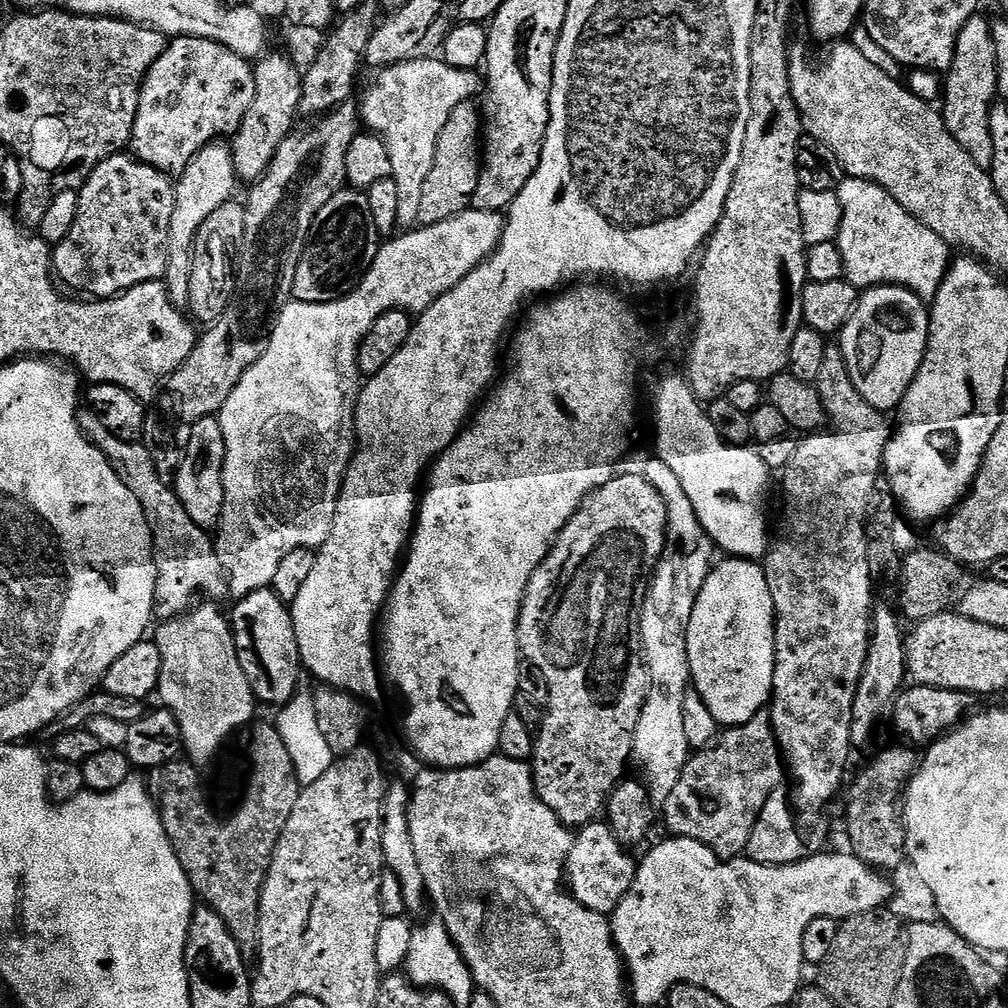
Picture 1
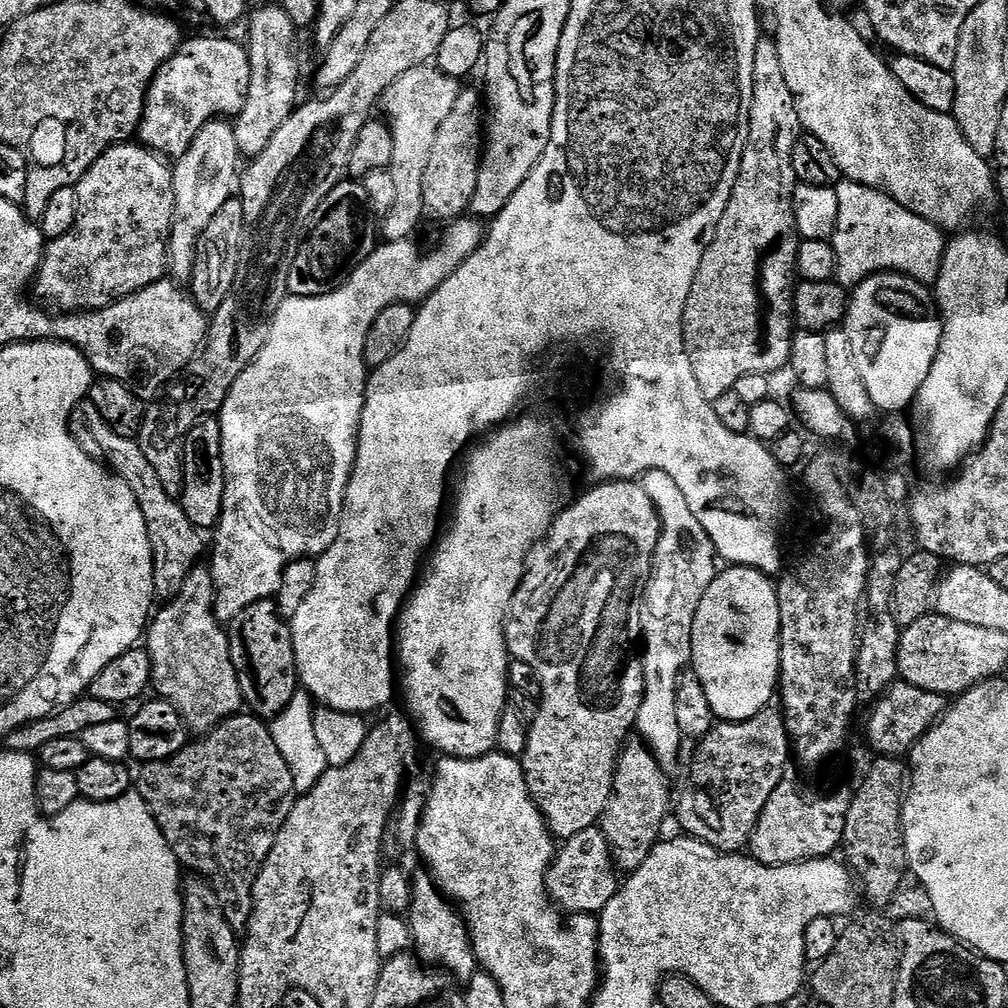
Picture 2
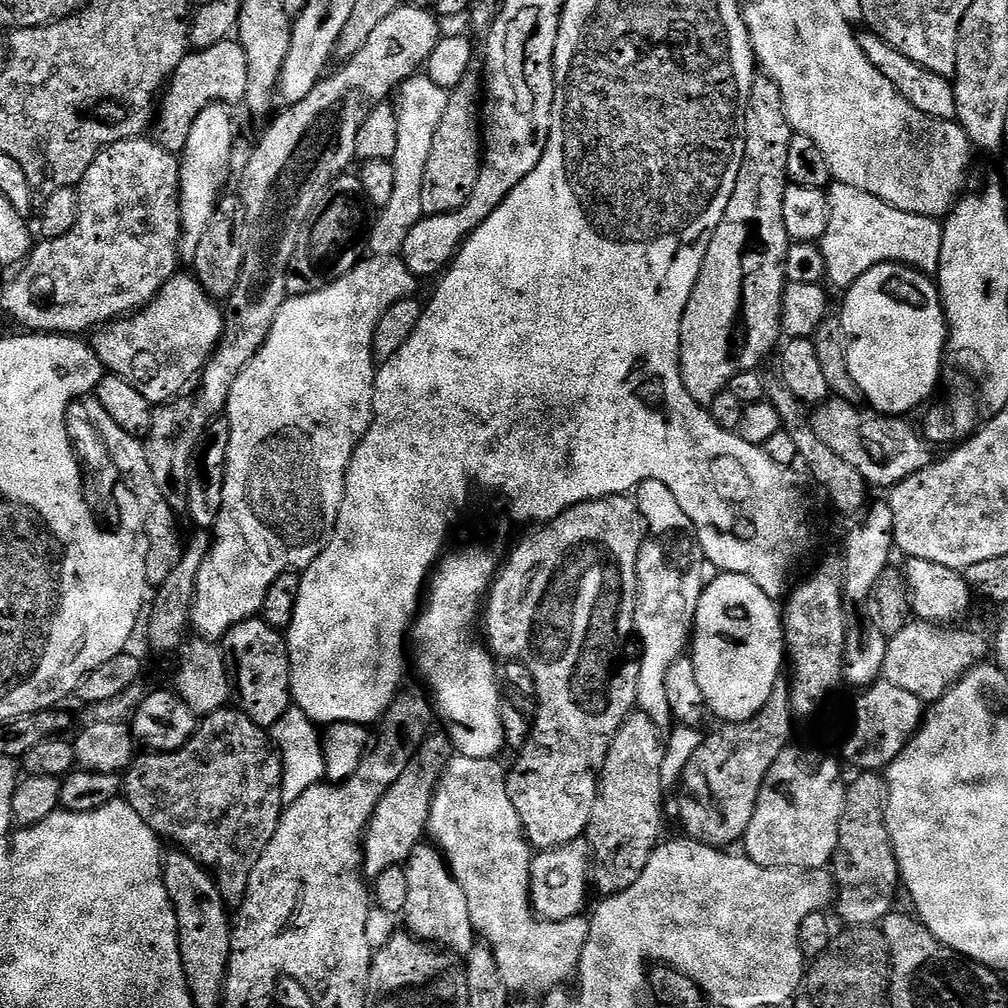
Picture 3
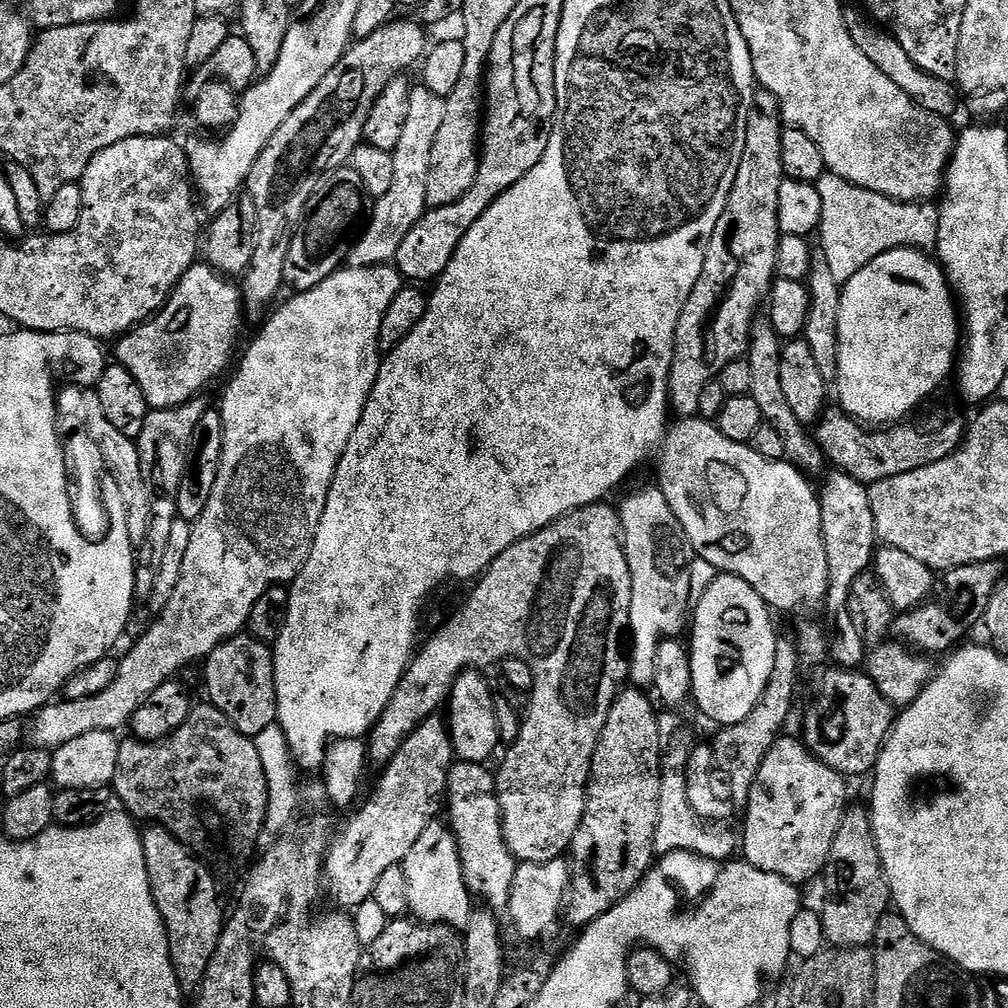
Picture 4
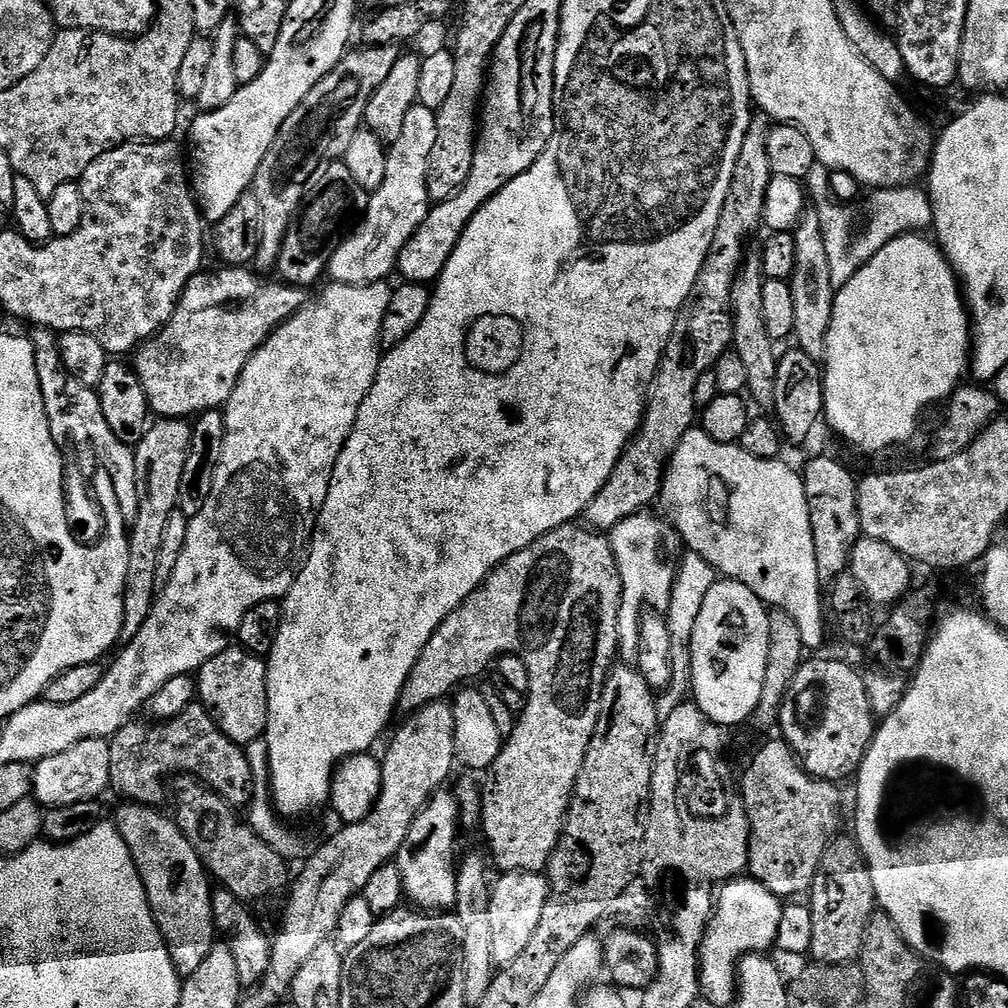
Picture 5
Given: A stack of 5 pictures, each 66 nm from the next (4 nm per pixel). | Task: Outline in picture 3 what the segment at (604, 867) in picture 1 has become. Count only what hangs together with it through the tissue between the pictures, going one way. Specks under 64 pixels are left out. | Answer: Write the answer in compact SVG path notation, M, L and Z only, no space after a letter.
M583 839L564 844L560 848L549 848L532 857L532 869L528 872L528 894L530 908L541 920L569 920L581 915L590 892L590 848Z

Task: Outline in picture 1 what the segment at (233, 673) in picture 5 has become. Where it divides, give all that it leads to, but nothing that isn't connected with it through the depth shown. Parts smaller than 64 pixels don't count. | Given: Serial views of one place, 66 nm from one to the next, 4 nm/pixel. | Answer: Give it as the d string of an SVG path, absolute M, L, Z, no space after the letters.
M271 587L254 590L249 596L239 597L235 601L236 609L230 612L232 636L236 639L238 658L250 682L257 701L261 705L276 704L283 706L291 702L302 673L302 661L298 650L298 638L292 621L292 609Z

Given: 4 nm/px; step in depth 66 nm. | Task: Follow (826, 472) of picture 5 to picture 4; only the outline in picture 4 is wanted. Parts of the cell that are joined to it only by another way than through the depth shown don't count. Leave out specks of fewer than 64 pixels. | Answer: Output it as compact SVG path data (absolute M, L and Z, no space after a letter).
M839 470L829 471L823 480L824 485L819 485L818 495L822 510L822 538L826 546L828 563L828 590L824 610L827 622L837 630L835 636L834 634L832 636L828 656L833 665L854 670L865 659L866 645L860 637L859 627L856 624L854 626L854 618L849 612L849 592L855 579L867 573L873 563L874 553L878 547L875 520L865 485L859 484L857 480Z

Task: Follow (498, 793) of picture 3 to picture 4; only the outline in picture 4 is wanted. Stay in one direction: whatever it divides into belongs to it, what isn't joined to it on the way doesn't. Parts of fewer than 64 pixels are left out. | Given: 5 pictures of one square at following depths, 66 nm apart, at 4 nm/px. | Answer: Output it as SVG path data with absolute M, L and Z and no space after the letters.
M453 763L448 770L446 801L448 816L456 850L460 856L460 869L464 872L464 885L473 897L481 896L492 904L507 905L508 892L518 867L504 842L500 823L500 801L496 799L496 777L484 769L483 763Z

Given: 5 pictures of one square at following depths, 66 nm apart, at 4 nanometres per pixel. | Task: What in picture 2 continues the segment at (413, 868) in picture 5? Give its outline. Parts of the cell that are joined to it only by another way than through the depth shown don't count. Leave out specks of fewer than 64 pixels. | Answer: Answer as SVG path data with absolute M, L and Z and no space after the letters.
M421 870L412 876L412 901L406 919L411 947L425 965L448 972L460 982L468 982L474 978L478 965L472 940L468 937L468 925L456 905L440 891L431 872L427 870Z

